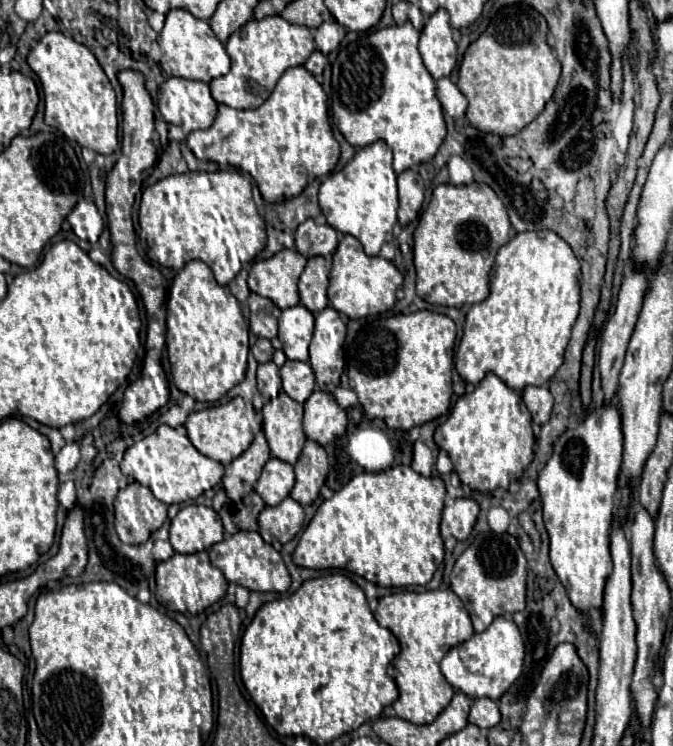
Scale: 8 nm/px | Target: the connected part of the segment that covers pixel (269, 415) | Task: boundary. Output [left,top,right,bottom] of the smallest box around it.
[263,393,307,465]

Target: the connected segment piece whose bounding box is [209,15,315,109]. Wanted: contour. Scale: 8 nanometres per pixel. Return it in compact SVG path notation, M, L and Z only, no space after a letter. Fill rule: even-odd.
M277 15L265 17L265 21L249 21L229 37L225 49L231 57L231 71L209 83L213 99L233 109L257 109L273 93L279 77L287 69L303 65L315 51L315 45L307 27L291 25Z

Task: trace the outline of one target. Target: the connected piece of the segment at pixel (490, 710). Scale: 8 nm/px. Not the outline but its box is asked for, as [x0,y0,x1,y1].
[469,697,501,729]

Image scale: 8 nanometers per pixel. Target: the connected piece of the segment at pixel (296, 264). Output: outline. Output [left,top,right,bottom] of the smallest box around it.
[247,249,307,309]

